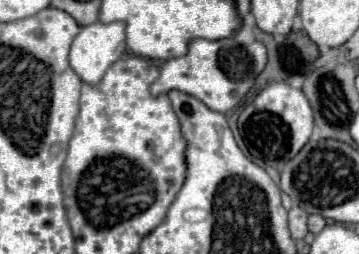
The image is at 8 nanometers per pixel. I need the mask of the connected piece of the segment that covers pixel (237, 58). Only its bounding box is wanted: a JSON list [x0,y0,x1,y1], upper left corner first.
[150,38,268,112]

